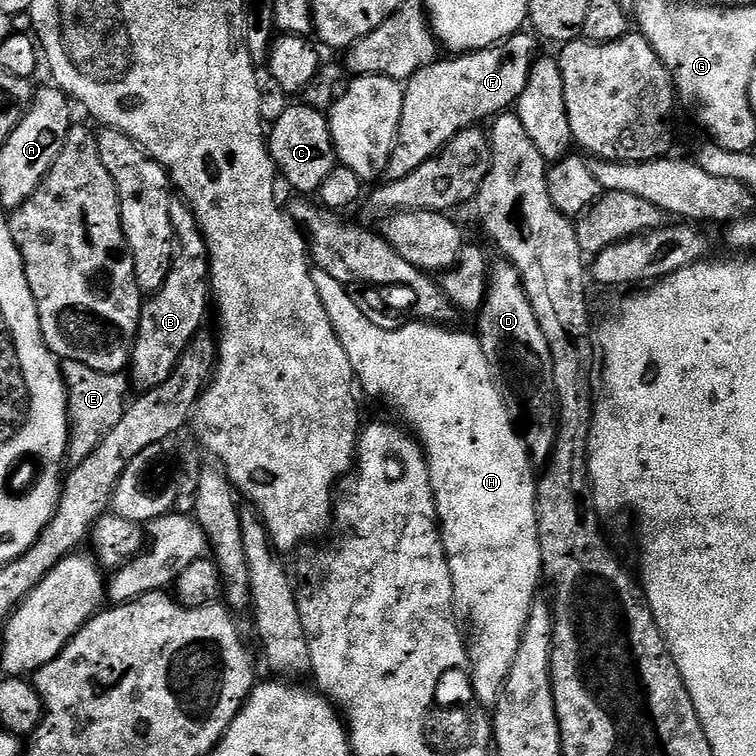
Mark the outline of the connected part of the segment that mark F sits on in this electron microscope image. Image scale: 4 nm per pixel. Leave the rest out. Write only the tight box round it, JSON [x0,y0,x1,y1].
[387,30,538,180]

